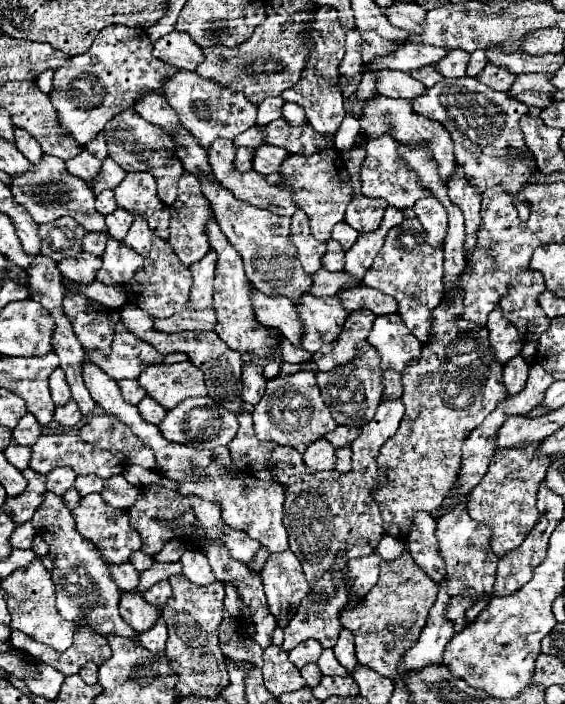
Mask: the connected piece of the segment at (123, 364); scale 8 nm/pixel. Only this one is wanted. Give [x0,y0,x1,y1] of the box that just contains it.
[87,322,187,382]

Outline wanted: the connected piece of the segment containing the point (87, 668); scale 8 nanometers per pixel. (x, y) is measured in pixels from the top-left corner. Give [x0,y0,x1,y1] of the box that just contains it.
[79,662,97,684]

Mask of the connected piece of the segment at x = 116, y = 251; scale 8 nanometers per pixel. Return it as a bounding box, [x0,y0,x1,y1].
[97,238,143,284]

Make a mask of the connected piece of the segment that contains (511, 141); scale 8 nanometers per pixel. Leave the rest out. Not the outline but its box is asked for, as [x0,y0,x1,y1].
[413,78,537,218]

